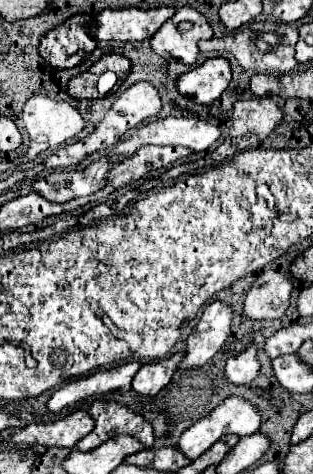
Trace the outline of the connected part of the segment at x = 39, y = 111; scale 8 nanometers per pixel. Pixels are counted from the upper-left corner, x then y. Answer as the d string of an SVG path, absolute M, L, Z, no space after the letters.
M41 94L27 100L23 108L23 122L31 138L27 160L73 140L87 124L71 104L57 102Z

